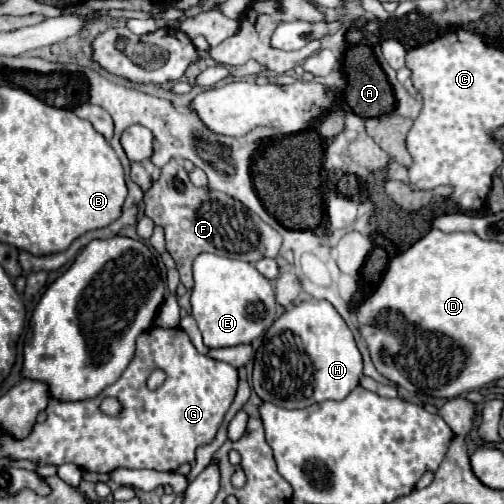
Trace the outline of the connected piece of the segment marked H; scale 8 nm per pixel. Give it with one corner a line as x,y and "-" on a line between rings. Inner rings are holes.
304,300
284,310
284,314
268,328
262,346
256,350
252,388
262,402
270,402
280,408
306,408
316,402
346,398
358,386
360,376
362,354
344,318
328,300

